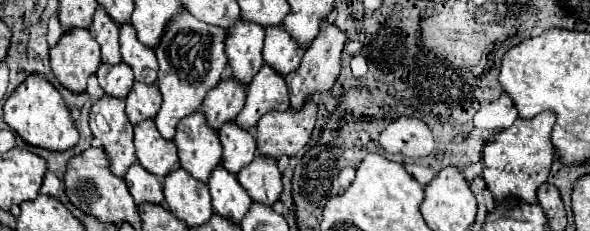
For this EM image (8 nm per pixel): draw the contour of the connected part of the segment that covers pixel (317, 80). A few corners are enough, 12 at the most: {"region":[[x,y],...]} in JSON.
{"region":[[320,23],[296,73],[286,75],[290,105],[300,109],[340,75],[346,33]]}

